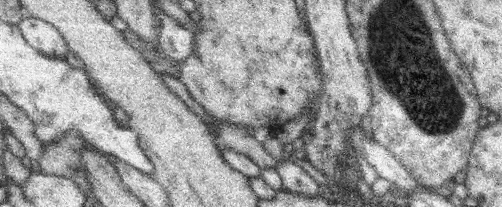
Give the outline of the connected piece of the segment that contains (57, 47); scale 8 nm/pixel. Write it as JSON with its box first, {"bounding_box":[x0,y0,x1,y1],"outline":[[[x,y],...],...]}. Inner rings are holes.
{"bounding_box":[19,16,70,60],"outline":[[[28,16],[19,23],[19,26],[24,29],[23,35],[35,49],[43,51],[53,58],[66,60],[70,49],[58,27],[34,16]]]}

